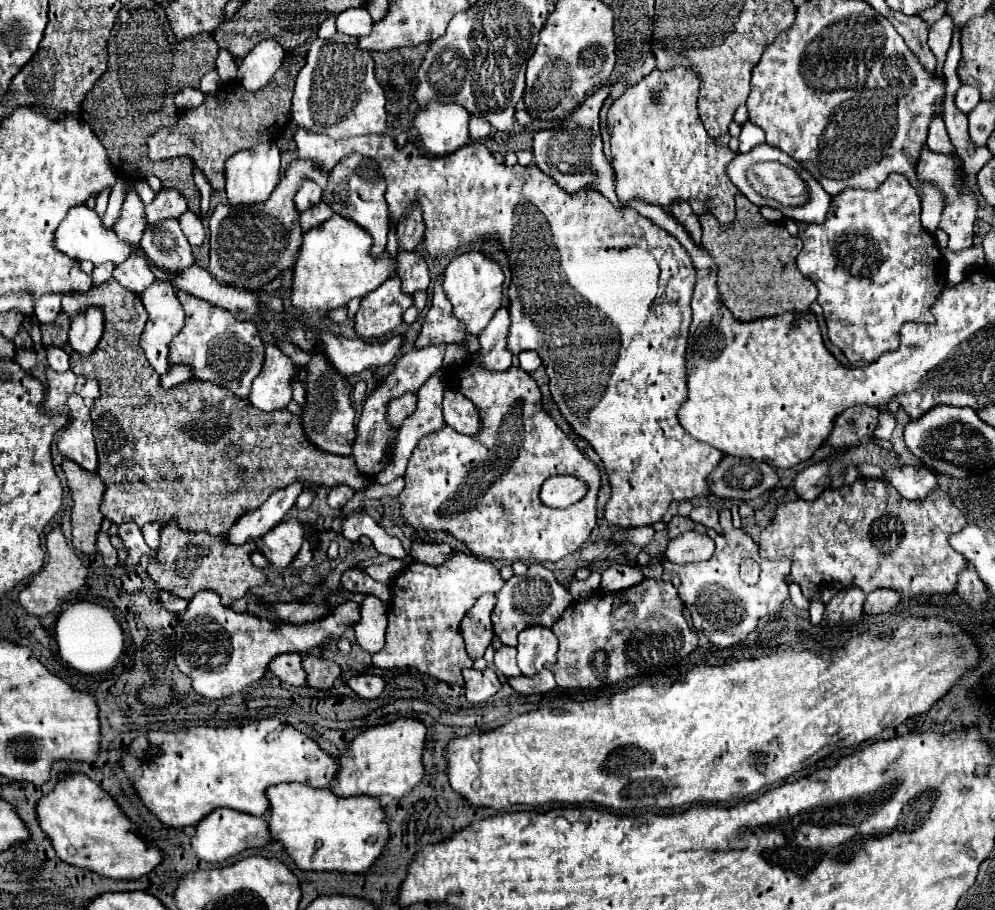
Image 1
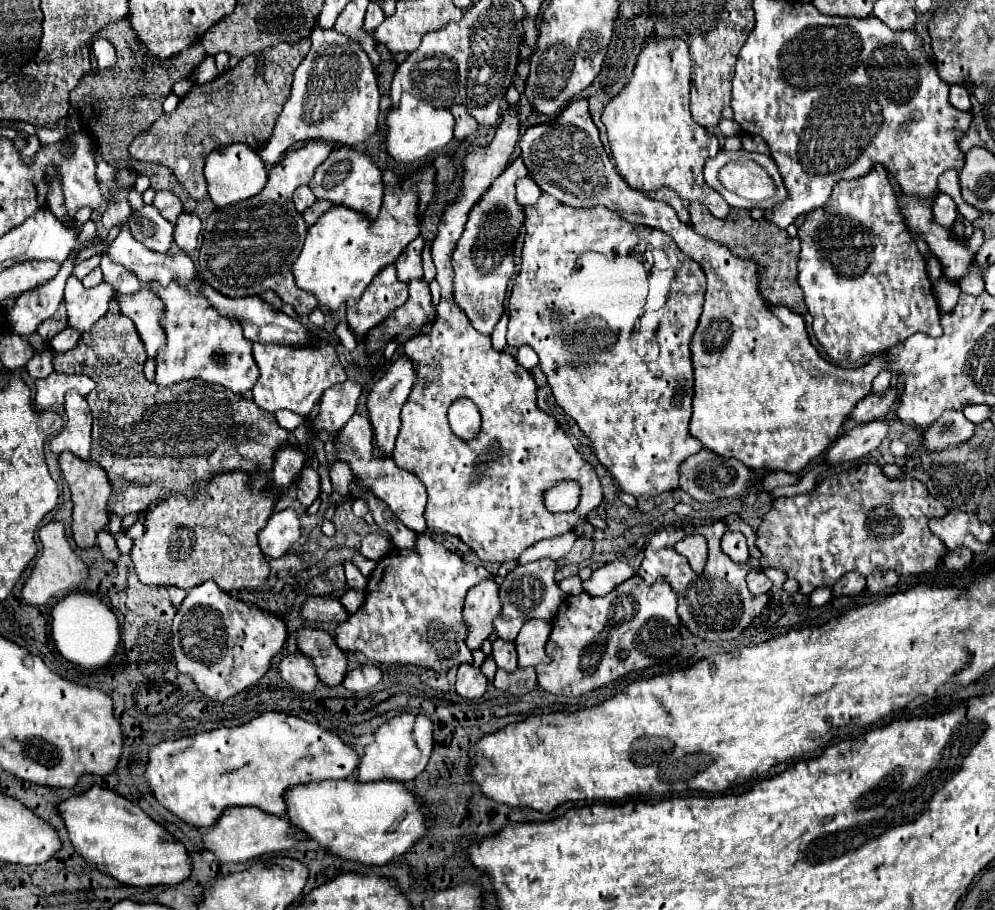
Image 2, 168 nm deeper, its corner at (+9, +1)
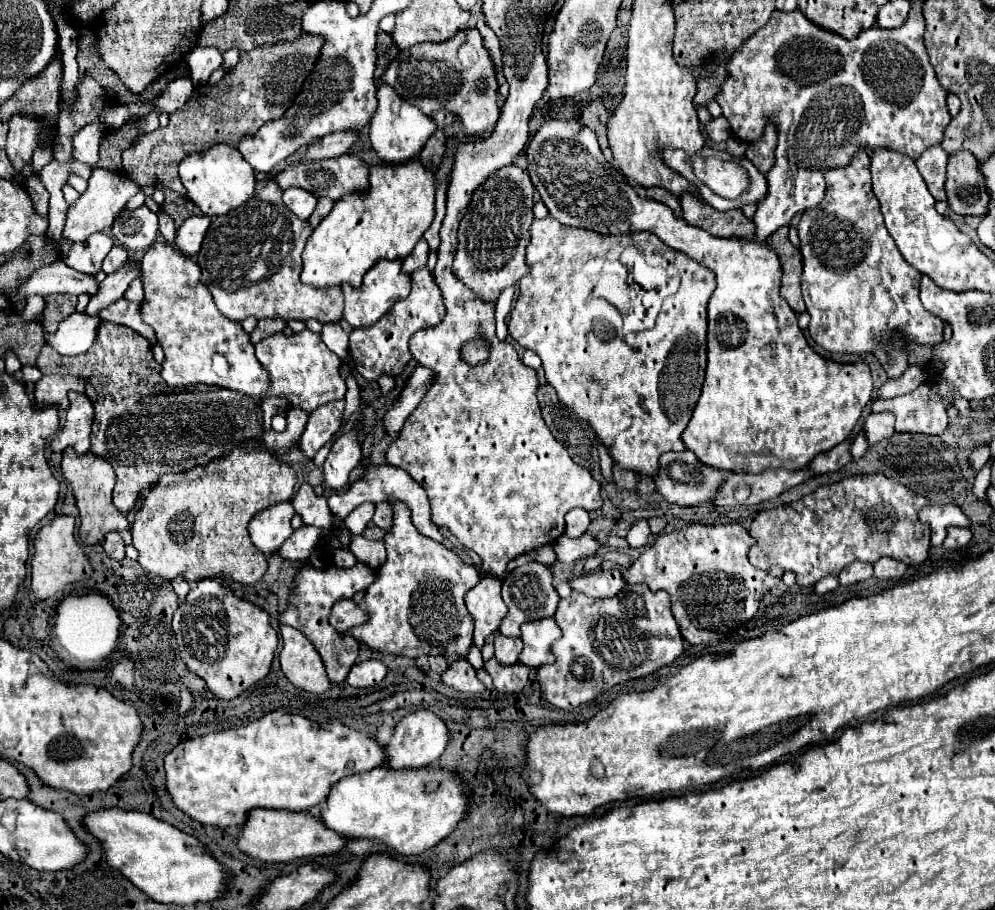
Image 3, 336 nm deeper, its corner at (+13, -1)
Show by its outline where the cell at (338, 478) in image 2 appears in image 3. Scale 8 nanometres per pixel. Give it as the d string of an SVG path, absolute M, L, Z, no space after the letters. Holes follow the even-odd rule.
M347 432L331 446L323 468L323 480L327 488L343 490L349 484L349 474L361 460L361 444L355 438L355 432Z

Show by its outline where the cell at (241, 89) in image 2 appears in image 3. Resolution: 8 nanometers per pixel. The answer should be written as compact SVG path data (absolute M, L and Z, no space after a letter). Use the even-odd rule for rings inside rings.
M301 34L293 42L261 46L241 54L237 66L229 70L219 84L197 84L183 108L169 114L165 128L137 138L131 148L123 152L123 172L139 186L155 186L159 178L161 184L185 196L187 190L177 176L179 162L193 152L203 152L221 142L239 146L245 136L253 136L263 124L281 118L301 90L309 68L317 62L321 44L321 36Z

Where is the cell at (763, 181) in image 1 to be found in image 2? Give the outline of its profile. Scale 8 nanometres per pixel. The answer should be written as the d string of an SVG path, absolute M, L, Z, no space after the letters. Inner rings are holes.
M747 158L727 162L717 178L729 192L747 200L759 202L775 194L775 184L769 174L757 162Z

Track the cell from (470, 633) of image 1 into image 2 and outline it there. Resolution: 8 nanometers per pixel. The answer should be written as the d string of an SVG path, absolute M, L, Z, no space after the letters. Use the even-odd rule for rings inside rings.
M485 580L473 586L465 598L463 616L469 626L467 646L471 650L481 648L481 642L491 636L493 620L501 614L501 600L499 600L499 586L495 580Z

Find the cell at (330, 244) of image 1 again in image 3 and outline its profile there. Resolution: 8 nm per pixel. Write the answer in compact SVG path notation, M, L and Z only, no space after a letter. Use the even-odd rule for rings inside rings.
M417 158L405 164L377 164L371 166L369 174L369 196L347 196L345 200L335 202L329 216L321 220L321 224L309 236L303 250L303 272L301 282L315 288L333 288L341 284L349 284L353 288L361 286L365 272L377 264L379 260L403 260L411 254L415 244L421 240L423 232L431 226L435 216L435 174L421 168Z

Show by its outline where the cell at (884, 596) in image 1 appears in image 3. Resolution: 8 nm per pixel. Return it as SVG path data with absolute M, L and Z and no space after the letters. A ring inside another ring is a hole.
M881 558L881 560L877 560L873 568L875 568L873 576L875 576L875 578L879 578L879 580L901 578L901 576L905 574L905 570L907 570L907 566L905 566L905 564L895 562L895 560L891 560L891 558Z

